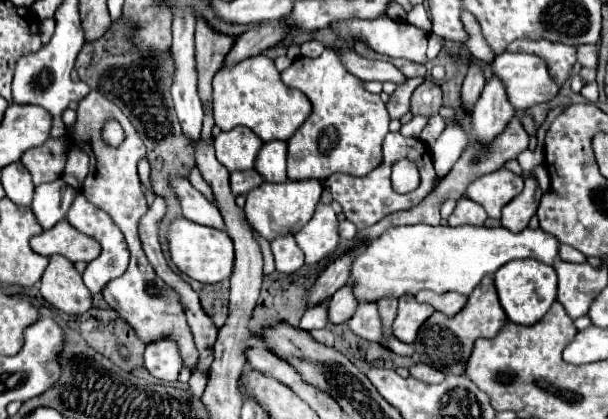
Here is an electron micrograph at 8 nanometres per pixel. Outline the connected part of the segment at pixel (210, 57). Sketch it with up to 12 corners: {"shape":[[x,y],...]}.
{"shape":[[199,17],[195,59],[199,95],[211,107],[211,79],[237,37],[221,35]]}

